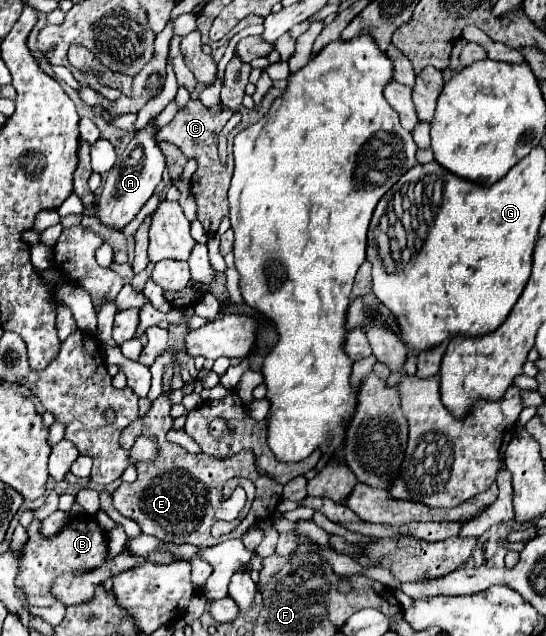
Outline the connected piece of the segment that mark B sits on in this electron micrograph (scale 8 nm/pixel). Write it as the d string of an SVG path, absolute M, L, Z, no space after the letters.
M88 514L78 516L52 538L42 538L38 528L40 528L38 520L34 520L26 528L28 542L18 550L20 568L16 576L16 586L24 590L30 606L50 606L56 602L56 598L50 598L50 582L54 582L54 578L66 572L86 572L102 564L106 556L106 542L104 542L104 530Z

